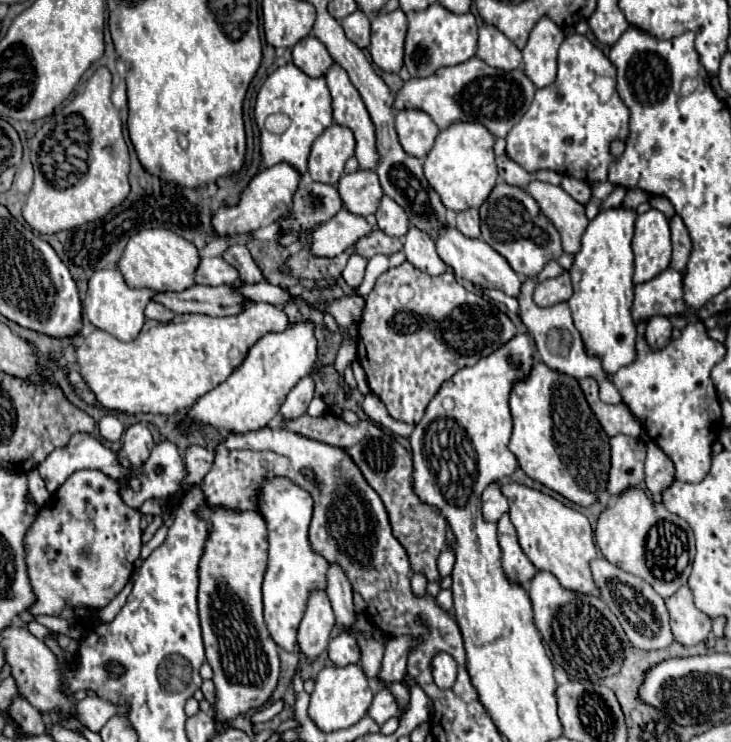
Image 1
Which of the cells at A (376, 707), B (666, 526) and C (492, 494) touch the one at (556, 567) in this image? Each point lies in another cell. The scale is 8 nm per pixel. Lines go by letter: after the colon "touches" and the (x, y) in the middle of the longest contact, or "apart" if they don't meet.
A: apart
B: touches (595, 543)
C: touches (505, 497)

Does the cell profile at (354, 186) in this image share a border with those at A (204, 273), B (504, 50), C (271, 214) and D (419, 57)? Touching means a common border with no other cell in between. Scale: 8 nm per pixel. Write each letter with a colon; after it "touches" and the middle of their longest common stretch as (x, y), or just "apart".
A: apart
B: apart
C: apart
D: apart

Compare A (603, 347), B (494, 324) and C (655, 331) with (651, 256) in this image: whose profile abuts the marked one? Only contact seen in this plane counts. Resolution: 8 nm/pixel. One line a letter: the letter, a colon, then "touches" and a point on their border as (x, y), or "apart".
A: touches (632, 250)
B: apart
C: apart

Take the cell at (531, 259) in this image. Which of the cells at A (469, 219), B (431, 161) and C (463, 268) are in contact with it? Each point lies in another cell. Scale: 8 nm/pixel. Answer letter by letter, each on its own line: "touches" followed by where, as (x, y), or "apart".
A: touches (479, 222)
B: touches (488, 194)
C: touches (503, 256)

